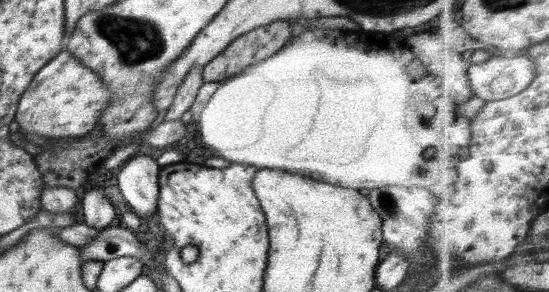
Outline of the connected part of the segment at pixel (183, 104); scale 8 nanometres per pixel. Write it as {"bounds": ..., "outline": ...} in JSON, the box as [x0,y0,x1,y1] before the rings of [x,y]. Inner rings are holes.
{"bounds":[161,66,204,121],"outline":[[[194,66],[194,68],[190,68],[188,76],[184,76],[178,90],[175,91],[176,96],[172,106],[161,113],[161,119],[166,121],[180,120],[183,113],[193,105],[204,82],[203,67]]]}

